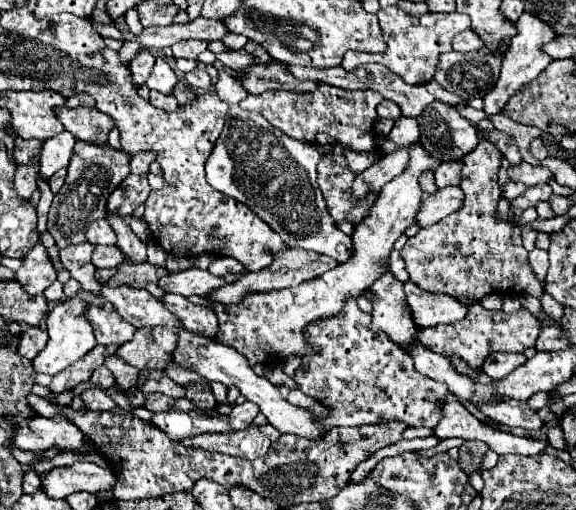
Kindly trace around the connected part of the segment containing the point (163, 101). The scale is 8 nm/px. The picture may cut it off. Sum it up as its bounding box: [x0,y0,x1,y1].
[149,91,179,111]

